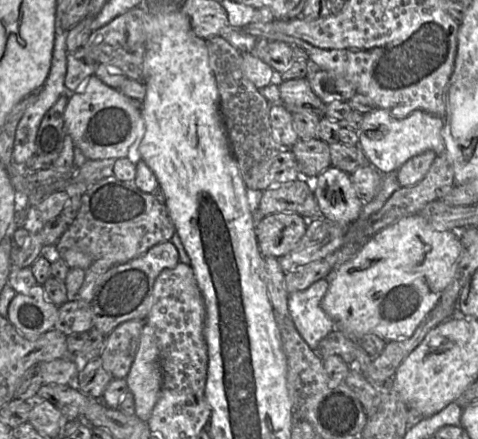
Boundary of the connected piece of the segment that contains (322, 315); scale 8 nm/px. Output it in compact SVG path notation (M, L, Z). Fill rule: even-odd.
M320 279L305 290L288 294L288 311L295 327L314 351L319 342L335 329L333 320L321 307L328 287L328 279Z

